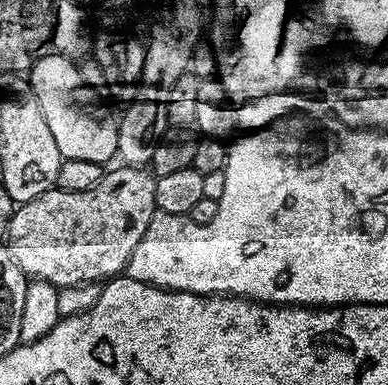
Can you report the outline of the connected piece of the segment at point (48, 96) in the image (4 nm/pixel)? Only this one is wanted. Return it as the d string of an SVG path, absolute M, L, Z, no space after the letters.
M59 52L49 53L42 53L28 67L27 81L43 112L43 120L47 120L47 128L51 128L51 136L55 136L55 144L59 144L62 159L108 163L108 158L112 159L117 153L115 118L109 115L108 108L85 83L84 76L77 71L78 63L74 59L64 58Z

